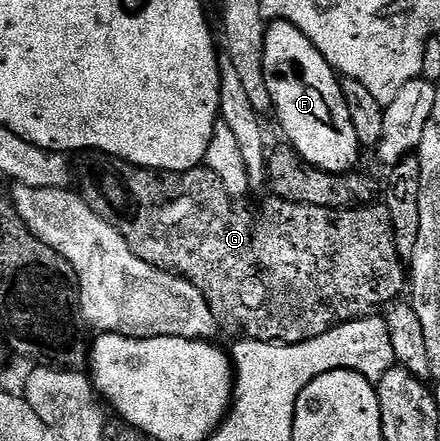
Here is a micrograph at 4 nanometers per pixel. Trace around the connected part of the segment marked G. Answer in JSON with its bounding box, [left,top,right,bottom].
[80,153,406,343]

